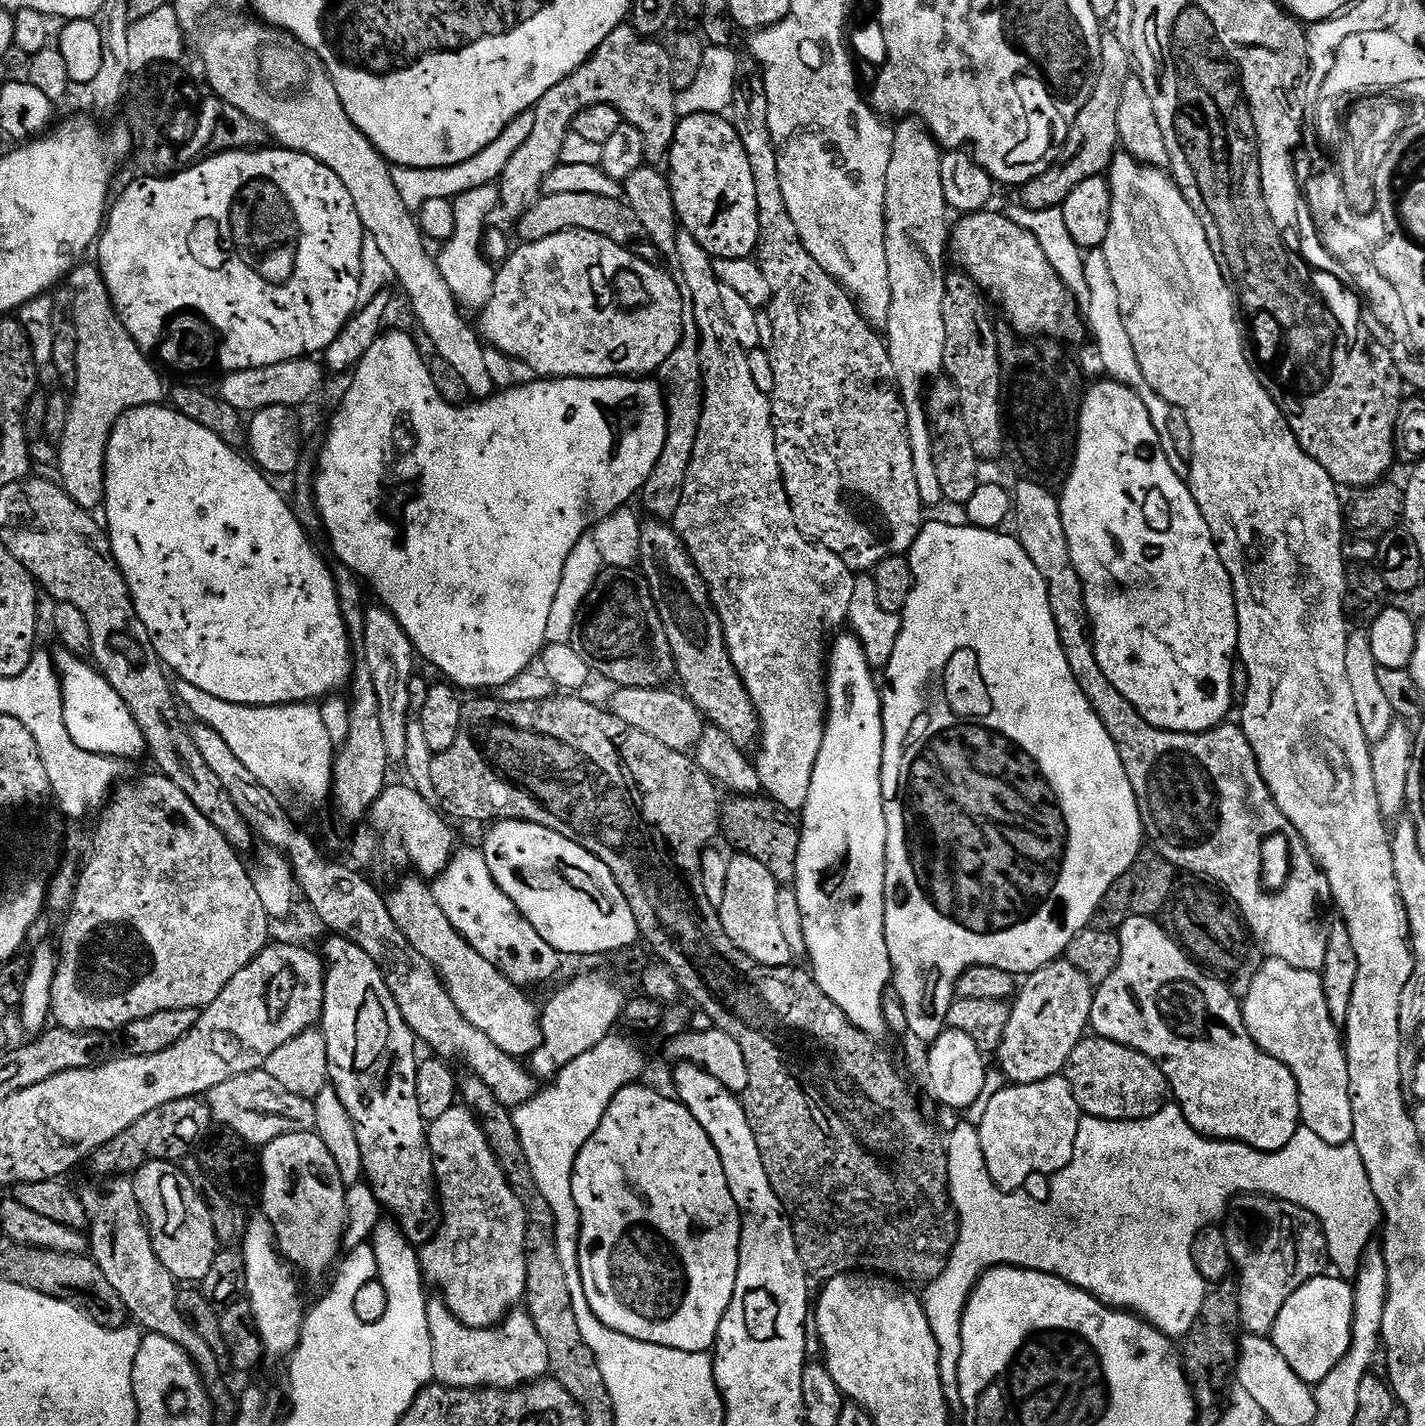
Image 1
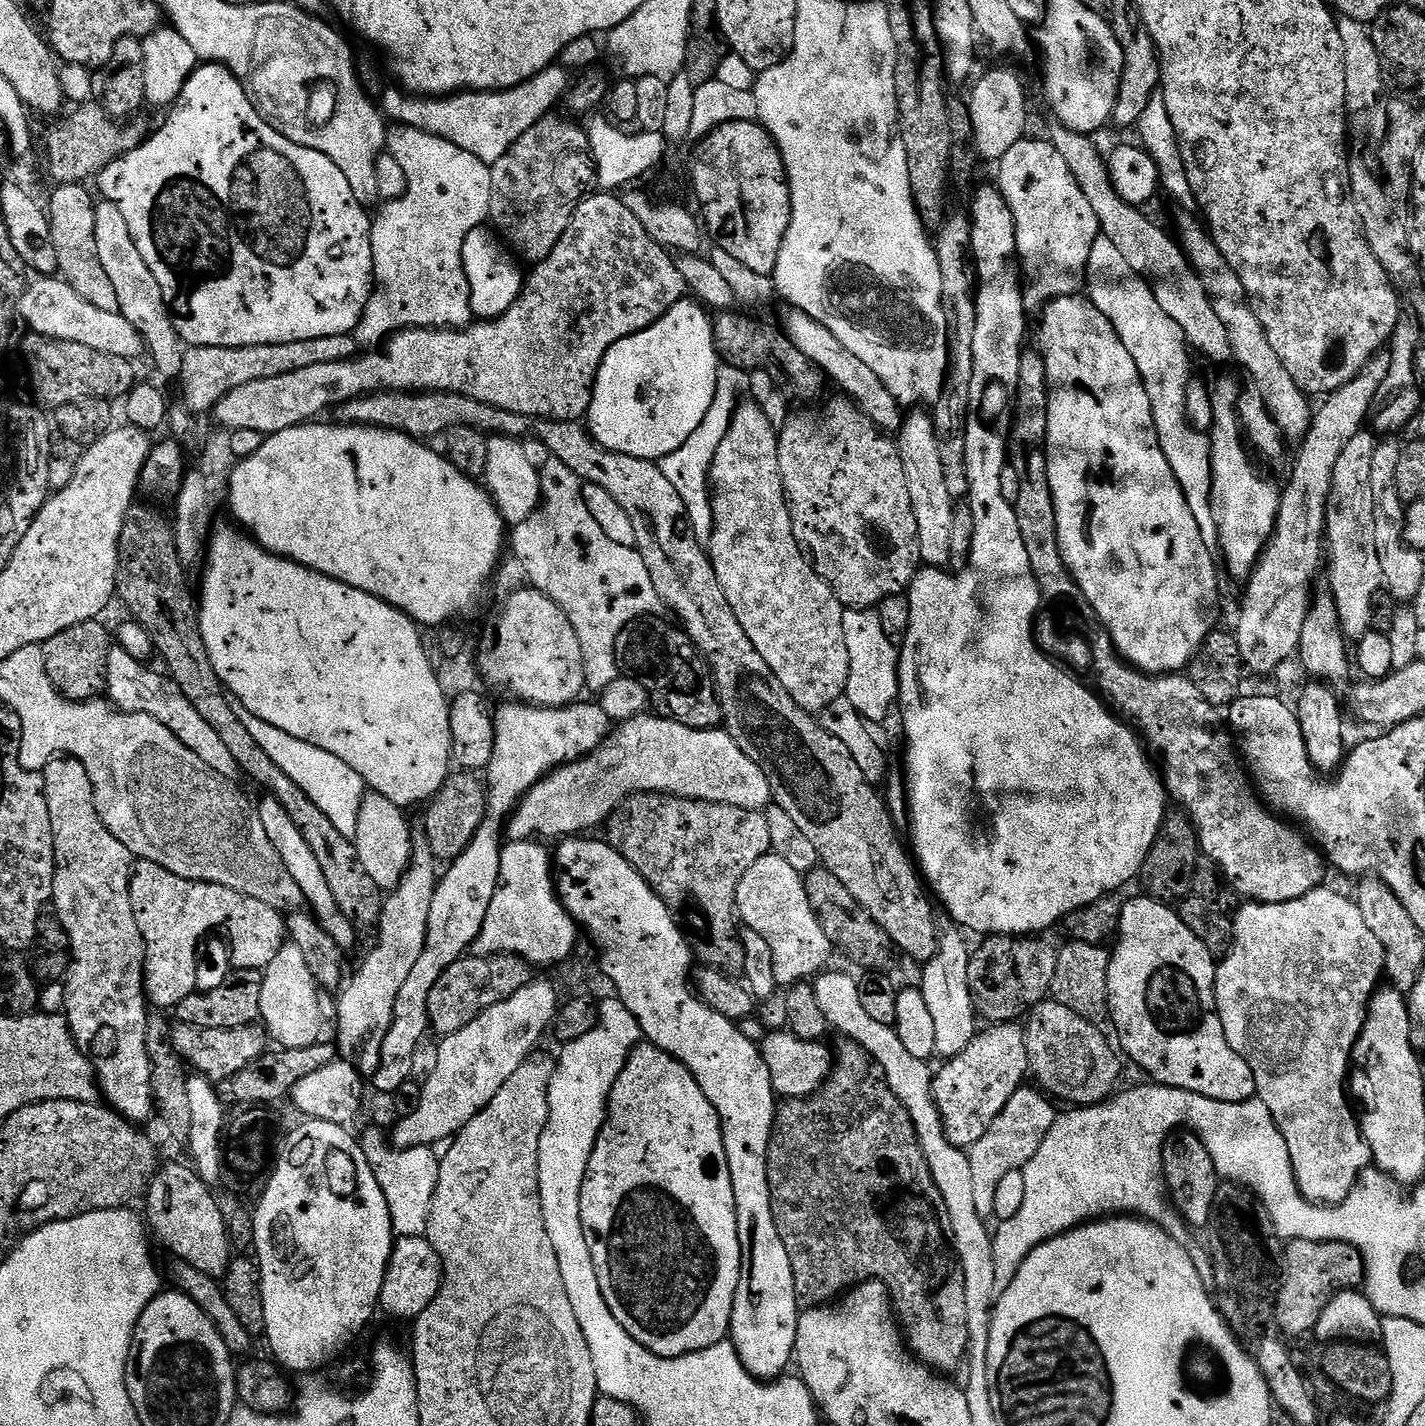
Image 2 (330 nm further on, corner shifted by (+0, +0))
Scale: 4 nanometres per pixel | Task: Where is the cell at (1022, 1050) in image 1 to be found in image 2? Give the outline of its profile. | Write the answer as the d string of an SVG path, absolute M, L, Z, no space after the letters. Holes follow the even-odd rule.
M1009 1022L985 1027L962 1050L962 1054L951 1057L935 1073L932 1081L932 1097L936 1103L936 1110L940 1113L940 1121L944 1124L944 1133L949 1142L956 1148L969 1150L987 1132L987 1128L999 1116L999 1112L1009 1102L1012 1095L1025 1083L1024 1075L1029 1075L1028 1047L1024 1037L1024 1029L1019 1023Z

